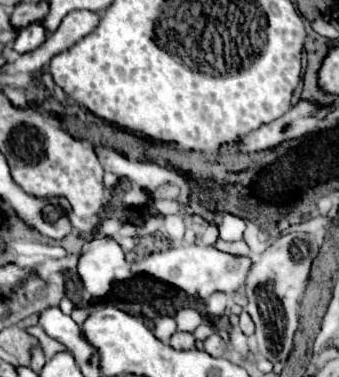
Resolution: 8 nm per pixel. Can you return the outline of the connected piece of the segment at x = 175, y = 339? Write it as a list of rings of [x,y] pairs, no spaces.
[[[176,331],[170,337],[170,347],[174,347],[174,349],[194,349],[194,335],[184,333],[184,331]]]

